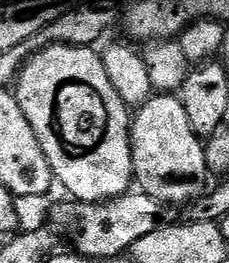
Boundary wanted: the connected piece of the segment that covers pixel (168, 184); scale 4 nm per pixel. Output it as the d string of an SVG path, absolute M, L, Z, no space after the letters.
M157 93L145 106L135 111L132 123L132 153L136 159L134 178L145 194L155 198L167 198L173 204L192 204L203 198L209 189L208 152L200 135L194 132L194 128L190 128L190 116L186 116L186 108L179 97Z

